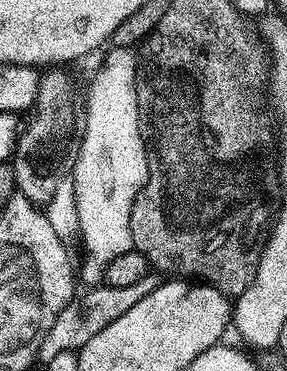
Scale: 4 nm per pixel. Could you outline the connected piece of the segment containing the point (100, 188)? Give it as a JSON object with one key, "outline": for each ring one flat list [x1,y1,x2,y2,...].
{"outline":[[110,47,109,53,105,56,105,61,97,68,97,73,93,76,93,81,89,84,89,92,85,96,85,133,83,134,83,142,81,149,77,155,77,161,73,163,71,179,75,186,75,206,79,206,79,226,81,234,80,243,85,243,85,257,82,258,81,264,79,260,79,280,85,283,85,286,97,286,105,279,105,271,107,270,107,262,111,262,111,258,119,258,119,254,134,251,133,239,131,238,131,210,133,203,137,200,137,195,141,193,141,188,145,185,145,179,149,177,149,159,145,157,145,140,141,137,141,123,139,122,139,114,137,113,137,73,139,71,139,60,135,55,133,48,115,48]]}

